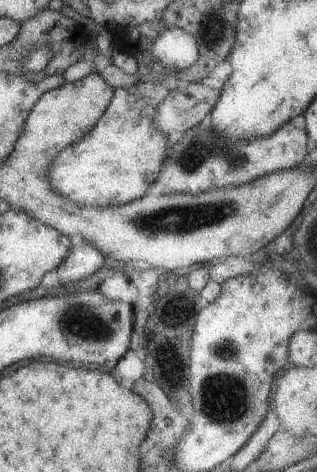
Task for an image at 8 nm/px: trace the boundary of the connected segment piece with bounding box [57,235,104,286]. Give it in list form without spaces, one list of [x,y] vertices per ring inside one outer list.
[[[71,236],[72,248],[70,254],[59,264],[57,268],[58,280],[66,286],[78,282],[78,280],[90,280],[94,272],[100,272],[104,264],[104,255],[86,242],[84,238]]]

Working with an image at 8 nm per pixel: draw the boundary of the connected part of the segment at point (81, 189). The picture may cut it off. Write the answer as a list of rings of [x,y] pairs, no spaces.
[[[138,82],[133,86],[115,88],[114,96],[104,111],[102,118],[74,144],[67,146],[54,159],[49,170],[49,183],[70,201],[89,207],[121,206],[134,199],[142,198],[152,182],[156,182],[162,170],[166,152],[172,146],[175,137],[161,131],[155,119],[159,104],[171,93],[162,82]]]

